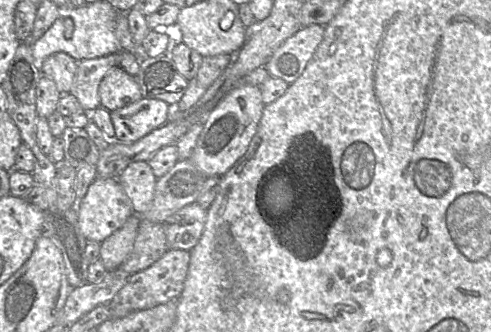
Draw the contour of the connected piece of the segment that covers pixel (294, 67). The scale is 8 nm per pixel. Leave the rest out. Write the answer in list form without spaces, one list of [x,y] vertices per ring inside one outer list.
[[[322,25],[302,27],[283,42],[264,66],[271,77],[284,80],[289,85],[305,70],[321,43],[325,32]]]

